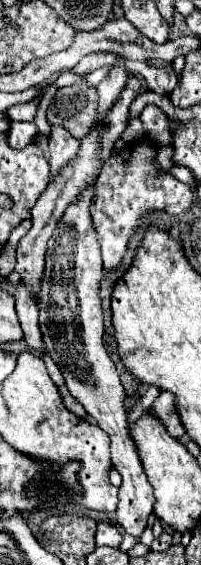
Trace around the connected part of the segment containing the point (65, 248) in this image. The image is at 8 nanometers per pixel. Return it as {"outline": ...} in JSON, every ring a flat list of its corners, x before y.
{"outline":[[93,179,65,209,49,239,39,293,39,325,45,349,51,355,51,359,59,365,69,393,111,437,113,467,123,477,123,483,119,487,121,501,117,505,117,521,125,529,125,533,141,537,147,527,147,519,153,513,155,497,153,487,143,471,137,447,127,429,127,397,123,385,119,381,115,363,103,347,103,309,99,299,103,259,97,231,89,213,89,207,95,197,95,183,97,179]]}

